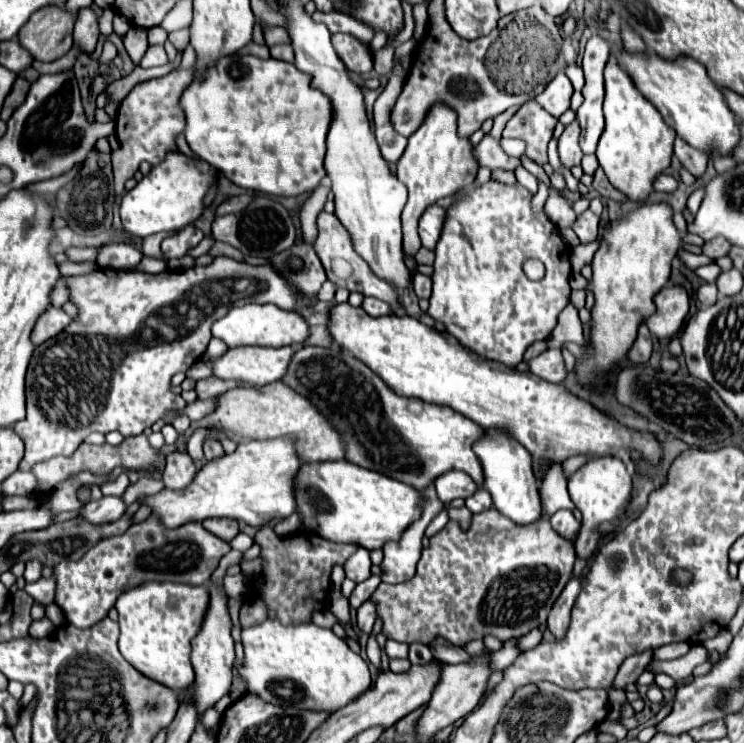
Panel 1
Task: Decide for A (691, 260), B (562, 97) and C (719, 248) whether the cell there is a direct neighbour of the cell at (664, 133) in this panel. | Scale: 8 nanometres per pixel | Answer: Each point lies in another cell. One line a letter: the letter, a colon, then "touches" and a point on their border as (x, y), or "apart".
A: apart
B: apart
C: apart

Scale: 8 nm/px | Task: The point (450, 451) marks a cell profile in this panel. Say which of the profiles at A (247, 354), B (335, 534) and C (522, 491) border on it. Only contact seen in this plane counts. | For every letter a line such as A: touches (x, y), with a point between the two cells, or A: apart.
A: touches (288, 364)
B: touches (384, 473)
C: touches (478, 456)

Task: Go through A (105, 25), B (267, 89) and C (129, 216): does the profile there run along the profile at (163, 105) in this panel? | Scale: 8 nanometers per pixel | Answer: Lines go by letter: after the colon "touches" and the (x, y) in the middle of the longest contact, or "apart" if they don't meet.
A: apart
B: touches (180, 106)
C: touches (165, 157)

